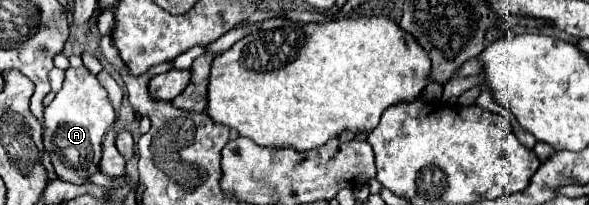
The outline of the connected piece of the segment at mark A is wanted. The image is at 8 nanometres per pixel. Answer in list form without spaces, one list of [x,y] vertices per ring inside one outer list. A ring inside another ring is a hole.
[[[84,66],[68,68],[62,90],[44,108],[44,146],[50,152],[56,176],[64,182],[84,184],[92,174],[96,174],[102,158],[102,138],[112,124],[114,108],[96,76]]]

